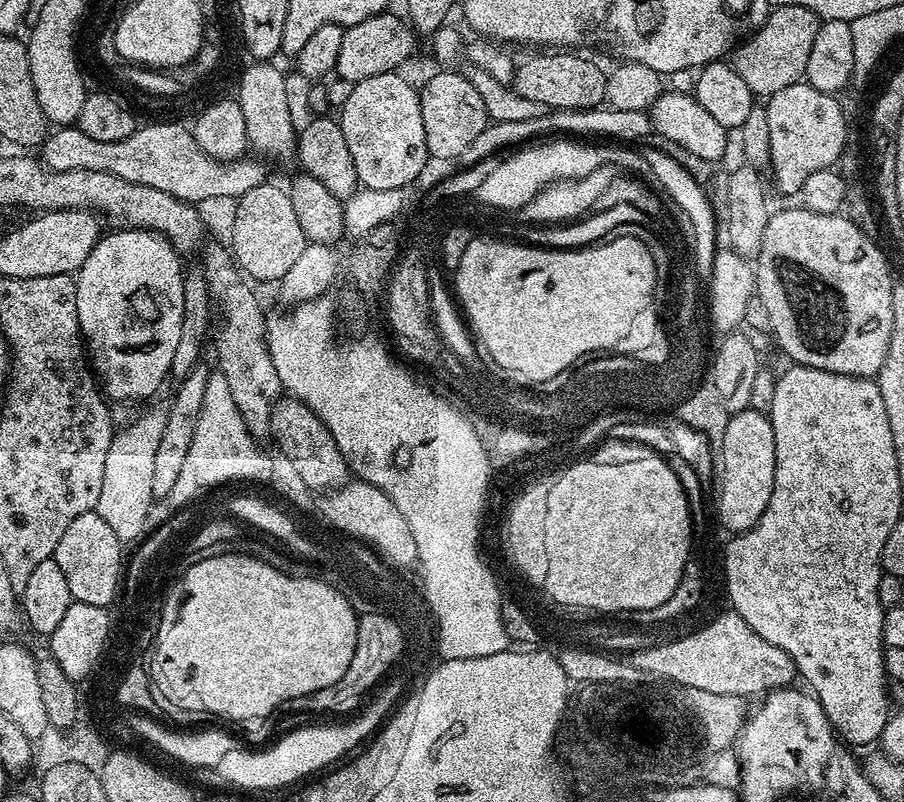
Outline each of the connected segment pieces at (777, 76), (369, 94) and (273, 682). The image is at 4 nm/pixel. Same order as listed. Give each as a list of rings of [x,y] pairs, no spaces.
[[[806,6],[773,7],[768,21],[731,53],[732,69],[747,83],[752,94],[761,98],[799,83],[806,77],[806,62],[810,62],[810,50],[814,38],[818,38],[821,23],[814,10],[806,10]]]
[[[394,71],[359,80],[352,86],[350,98],[338,108],[340,129],[354,157],[354,170],[358,170],[361,185],[370,190],[407,189],[430,164],[420,93],[400,75]]]
[[[228,554],[216,555],[197,564],[189,564],[183,572],[185,574],[183,583],[177,586],[168,599],[167,617],[162,620],[160,649],[156,651],[154,660],[160,685],[165,687],[169,699],[168,704],[178,702],[180,707],[194,714],[204,711],[212,716],[221,716],[224,720],[256,720],[259,716],[270,715],[279,704],[287,705],[294,698],[317,692],[326,686],[334,686],[334,682],[338,682],[338,678],[346,674],[346,666],[350,666],[350,658],[354,658],[358,613],[343,593],[328,592],[326,579],[288,577],[286,573],[280,573],[269,564],[267,559],[255,560],[252,556],[228,556]]]

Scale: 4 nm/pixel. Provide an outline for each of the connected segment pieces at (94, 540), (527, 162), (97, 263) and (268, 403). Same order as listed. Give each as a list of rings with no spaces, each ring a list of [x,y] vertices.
[[[96,511],[82,514],[82,518],[74,518],[74,522],[70,522],[70,526],[66,526],[66,534],[62,534],[62,539],[58,541],[54,559],[58,562],[58,567],[61,568],[62,574],[66,578],[66,582],[70,586],[70,594],[75,603],[89,604],[90,606],[98,606],[99,608],[108,608],[109,605],[113,603],[113,600],[116,599],[118,593],[121,591],[120,576],[122,580],[122,562],[120,566],[120,549],[122,549],[121,541],[115,536],[113,530],[110,530],[109,523],[104,522]]]
[[[552,138],[547,142],[536,142],[531,146],[521,147],[511,154],[505,155],[503,157],[505,162],[512,162],[512,156],[516,160],[514,210],[525,208],[527,203],[544,188],[560,181],[584,179],[604,163],[613,163],[614,166],[620,168],[621,173],[641,182],[651,181],[653,174],[647,155],[639,156],[632,148],[635,147],[613,146],[608,142],[581,142],[576,138]]]
[[[143,228],[112,230],[101,235],[90,250],[89,257],[75,273],[78,322],[91,363],[104,380],[103,391],[109,401],[147,401],[154,390],[169,379],[174,350],[182,333],[183,280],[185,265],[180,265],[181,253],[171,240],[158,232],[146,232]]]
[[[212,244],[204,252],[202,265],[205,268],[209,294],[215,307],[224,308],[224,325],[216,336],[216,360],[218,370],[230,385],[234,404],[246,422],[250,434],[257,438],[267,437],[272,430],[272,411],[282,399],[278,370],[268,348],[264,308],[252,293],[253,285],[240,271],[231,251],[220,244]]]

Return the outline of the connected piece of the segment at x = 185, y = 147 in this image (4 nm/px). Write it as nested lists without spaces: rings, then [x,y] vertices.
[[[148,124],[145,128],[143,125],[137,127],[135,132],[131,132],[129,136],[118,142],[98,142],[98,138],[90,138],[90,134],[86,134],[79,126],[60,126],[51,131],[43,144],[39,145],[38,156],[45,168],[55,172],[98,170],[106,174],[114,174],[126,182],[134,182],[142,186],[150,186],[154,190],[162,190],[166,194],[193,206],[200,206],[203,200],[224,200],[227,196],[239,198],[242,194],[246,194],[246,190],[265,183],[269,179],[267,168],[269,165],[263,159],[241,158],[227,162],[216,160],[201,150],[198,142],[192,136],[191,127],[185,126],[183,128],[180,124]]]

